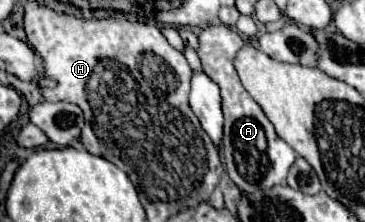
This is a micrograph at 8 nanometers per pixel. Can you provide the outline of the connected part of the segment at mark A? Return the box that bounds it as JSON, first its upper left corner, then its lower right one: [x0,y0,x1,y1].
[197,25,295,193]

